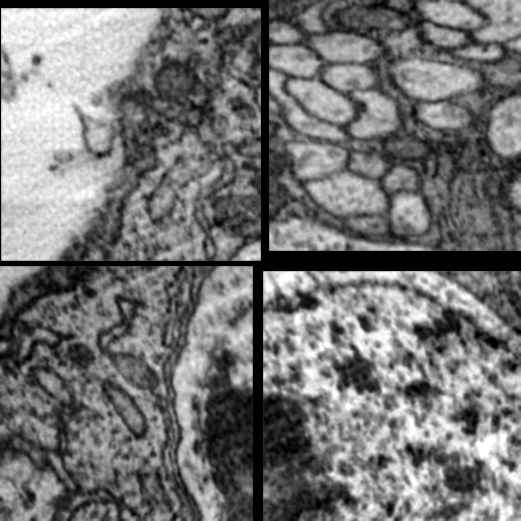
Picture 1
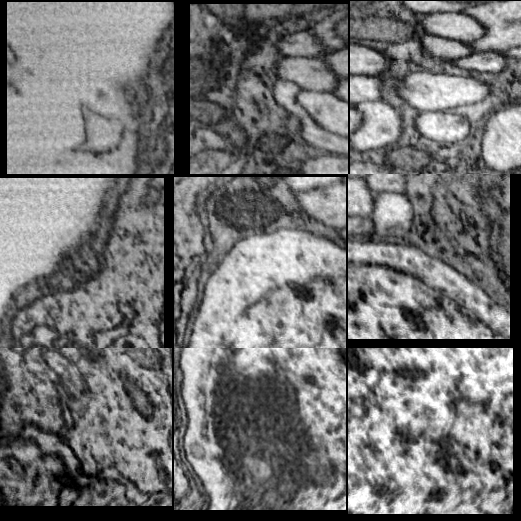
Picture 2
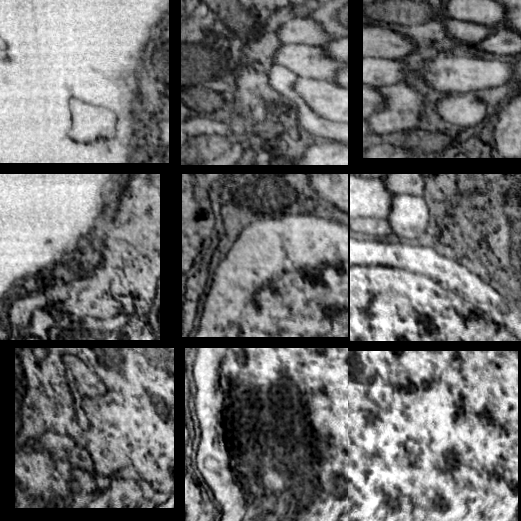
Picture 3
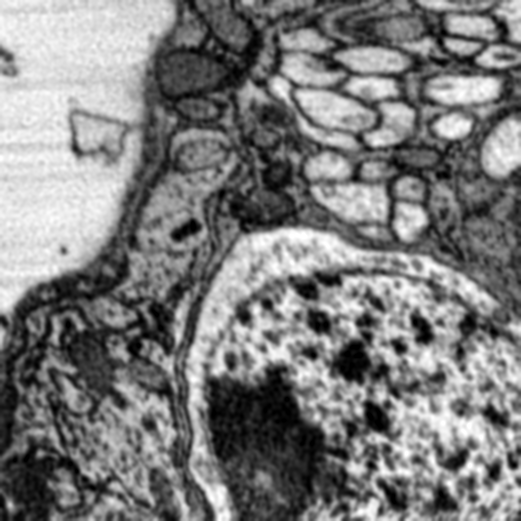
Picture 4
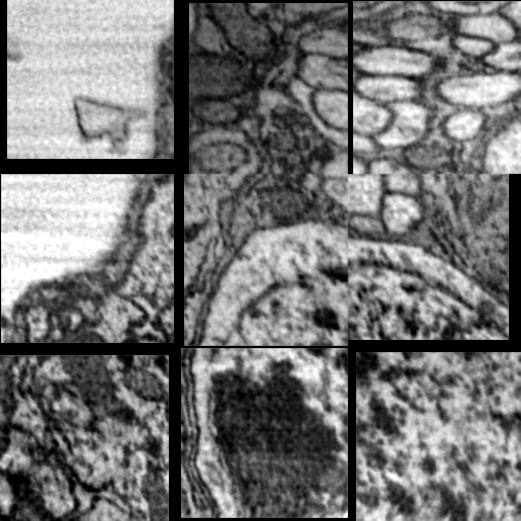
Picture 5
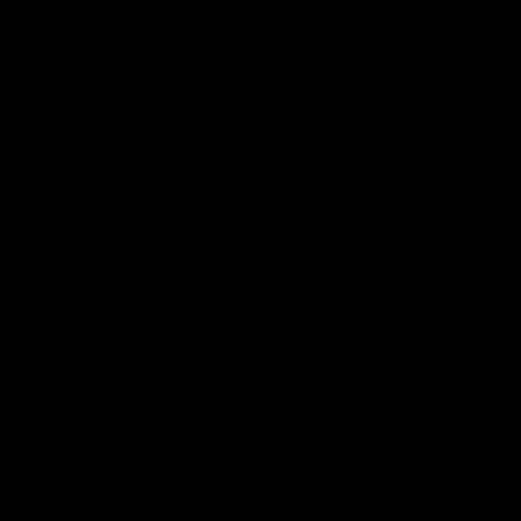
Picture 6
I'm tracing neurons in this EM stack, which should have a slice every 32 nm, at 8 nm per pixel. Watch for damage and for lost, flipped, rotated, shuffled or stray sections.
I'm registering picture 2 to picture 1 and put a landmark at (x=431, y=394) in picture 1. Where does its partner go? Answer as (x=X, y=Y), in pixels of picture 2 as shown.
(x=420, y=376)

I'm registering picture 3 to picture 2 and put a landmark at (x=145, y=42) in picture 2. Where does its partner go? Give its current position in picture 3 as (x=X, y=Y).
(x=134, y=30)

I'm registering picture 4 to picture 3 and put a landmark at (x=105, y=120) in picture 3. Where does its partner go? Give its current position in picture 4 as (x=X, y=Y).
(x=110, y=131)

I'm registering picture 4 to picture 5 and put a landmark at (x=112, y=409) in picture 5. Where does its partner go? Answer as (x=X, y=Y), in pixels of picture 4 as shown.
(x=117, y=402)

